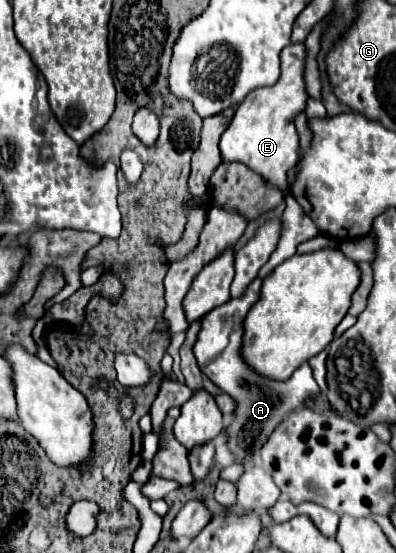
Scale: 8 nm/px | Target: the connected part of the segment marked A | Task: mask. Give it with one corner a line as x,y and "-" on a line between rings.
254,279
250,287
246,289
244,297
240,299
230,299
222,307
212,309
200,319
200,331
198,339
194,343
194,355
200,365
200,371
224,393
228,393
234,403
234,421
226,427
226,445
228,451
232,453
234,461
250,467
254,461
254,455
262,449
264,441
268,441
270,433
292,413
298,409
304,409
308,399
316,399
320,395
318,383
314,381
310,373
310,365
304,363
298,371
288,381
274,381
266,379
260,373
254,373
248,365
244,365
242,359
242,333
244,333
244,319
250,311
250,307
258,301
260,297
260,287
262,281

